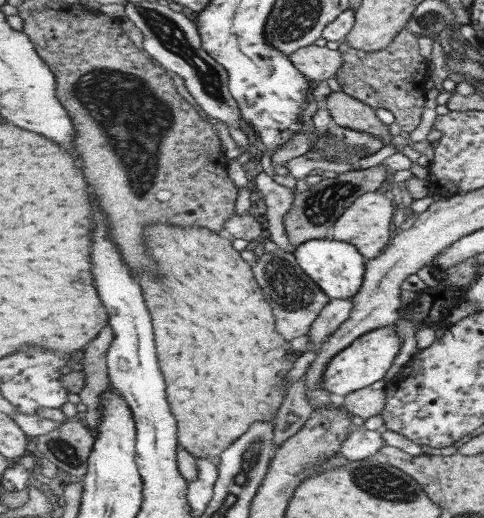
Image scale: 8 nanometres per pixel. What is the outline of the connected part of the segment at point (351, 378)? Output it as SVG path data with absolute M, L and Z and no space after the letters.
M392 326L366 334L333 358L322 387L326 387L328 391L332 391L343 399L350 392L356 392L356 390L366 388L375 382L380 382L388 374L388 370L394 366L394 360L402 350L402 343L403 338Z

